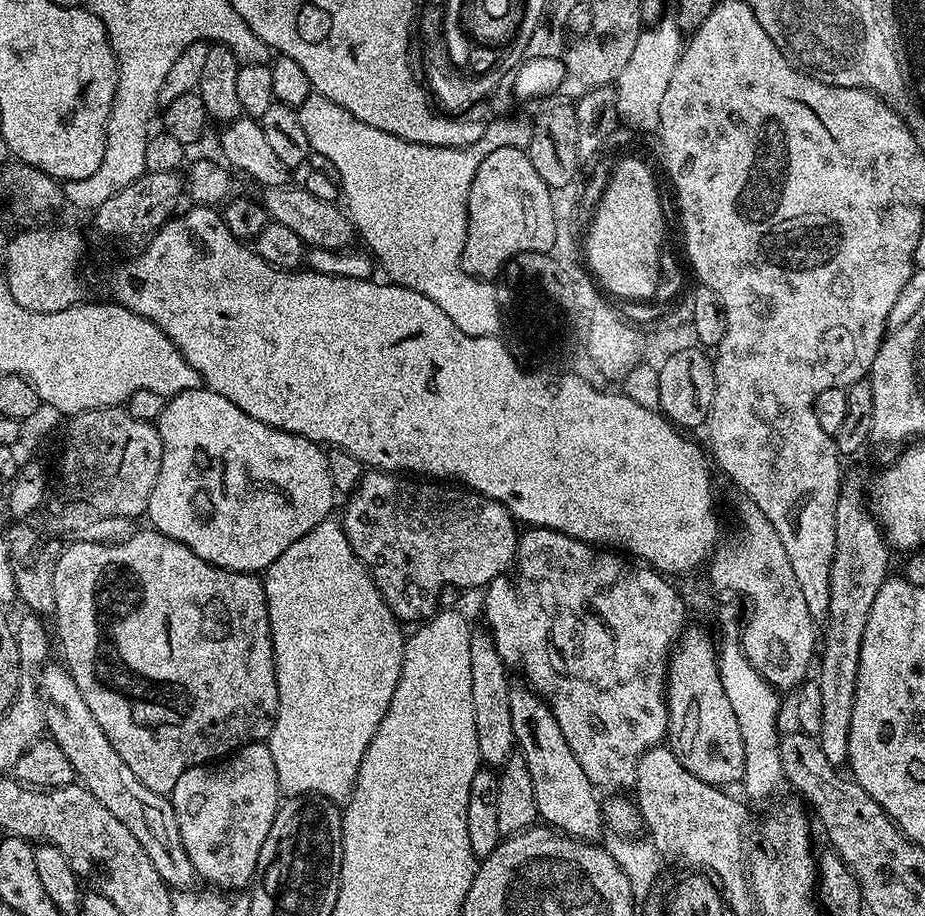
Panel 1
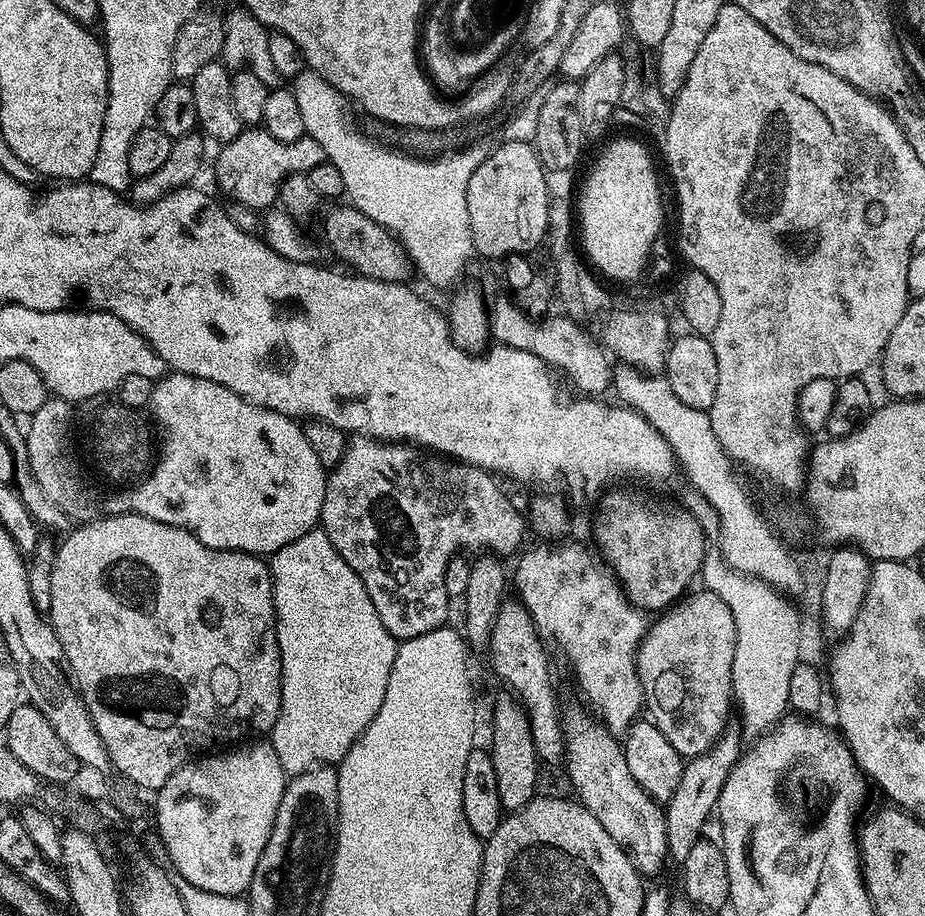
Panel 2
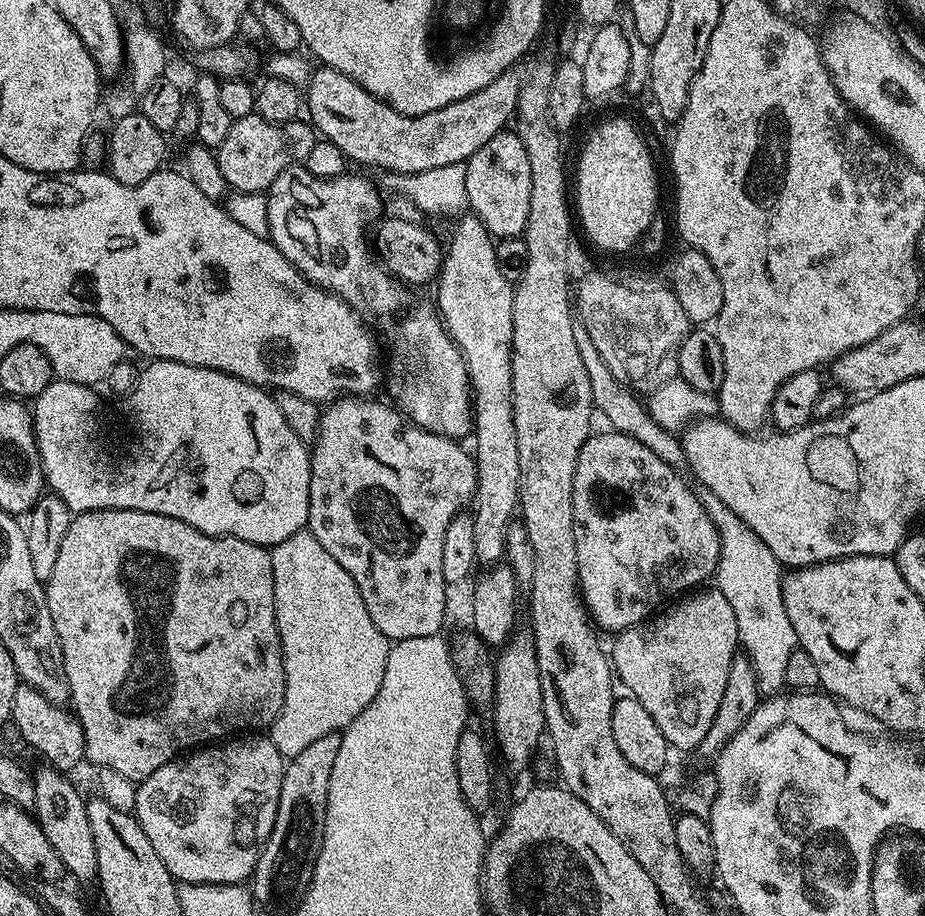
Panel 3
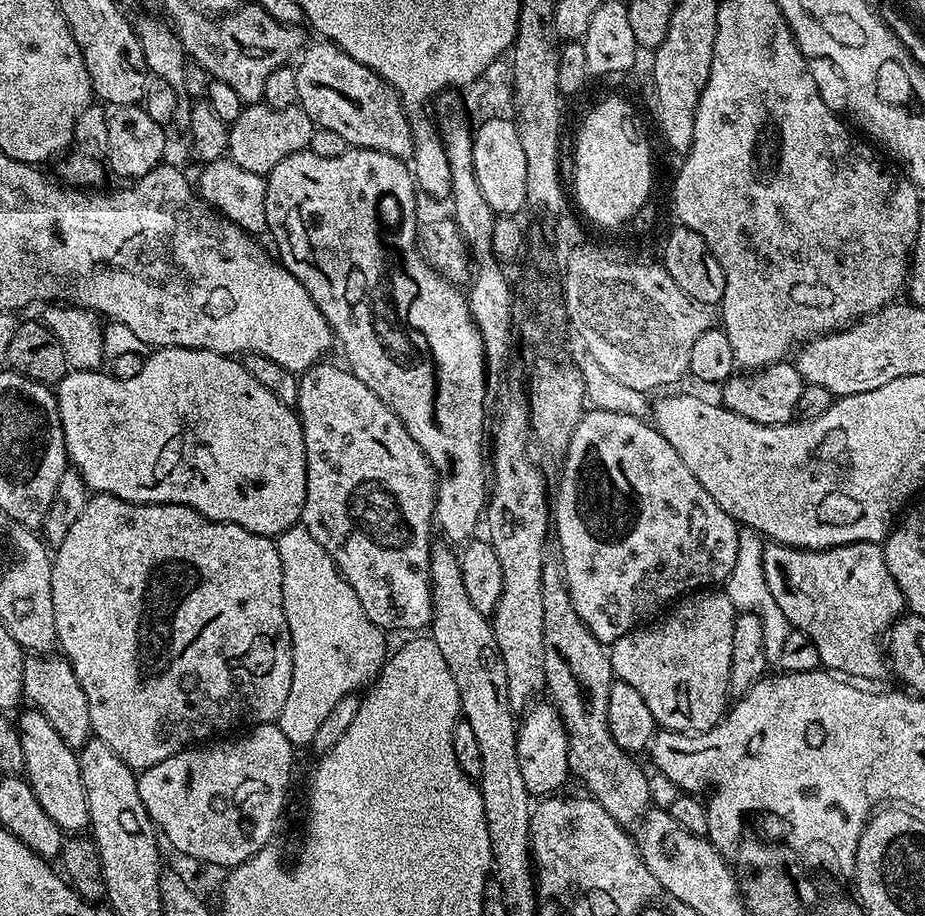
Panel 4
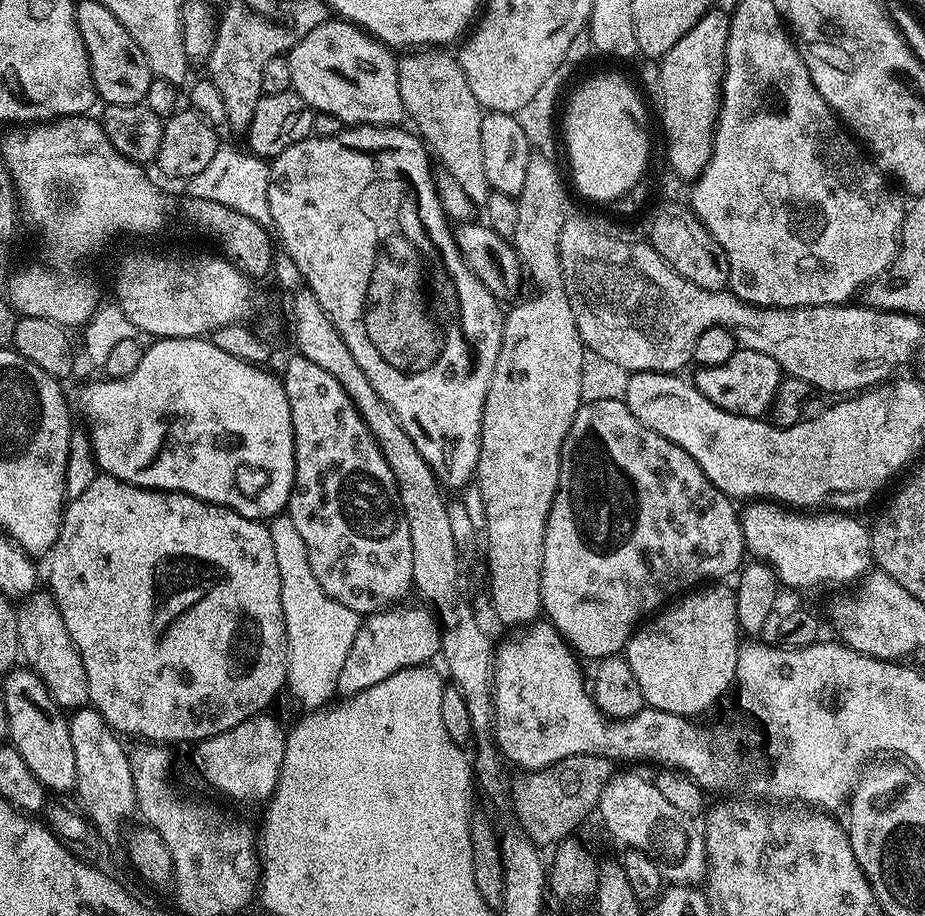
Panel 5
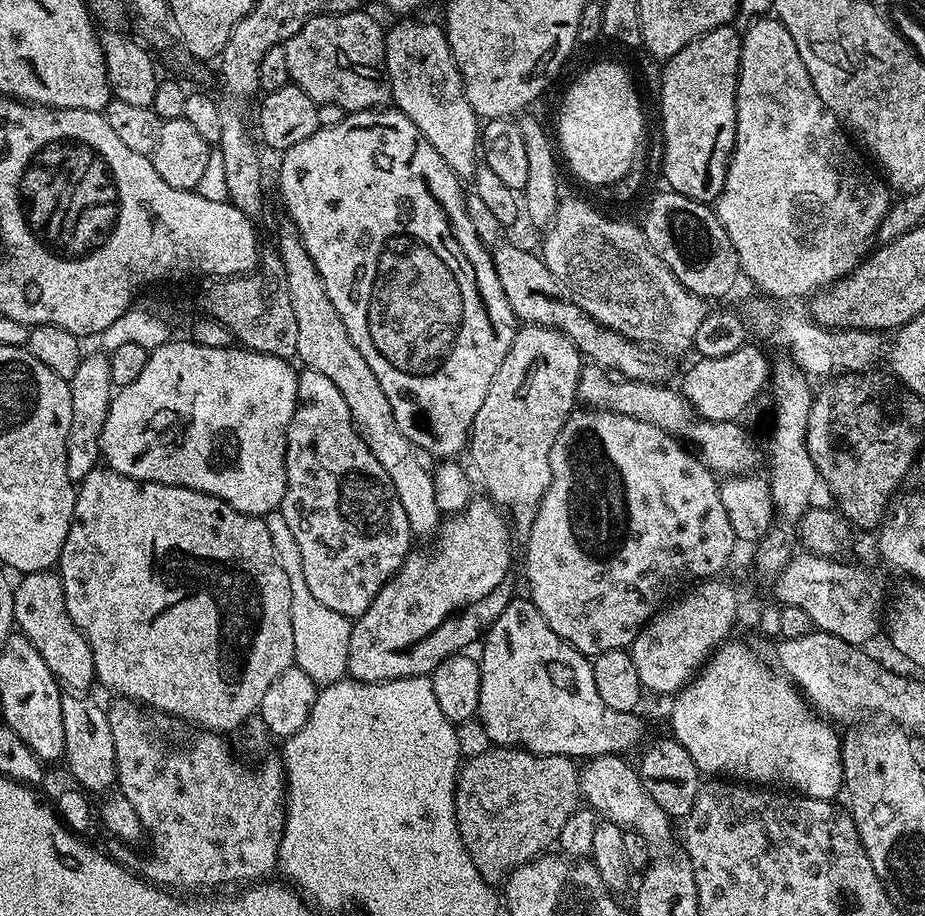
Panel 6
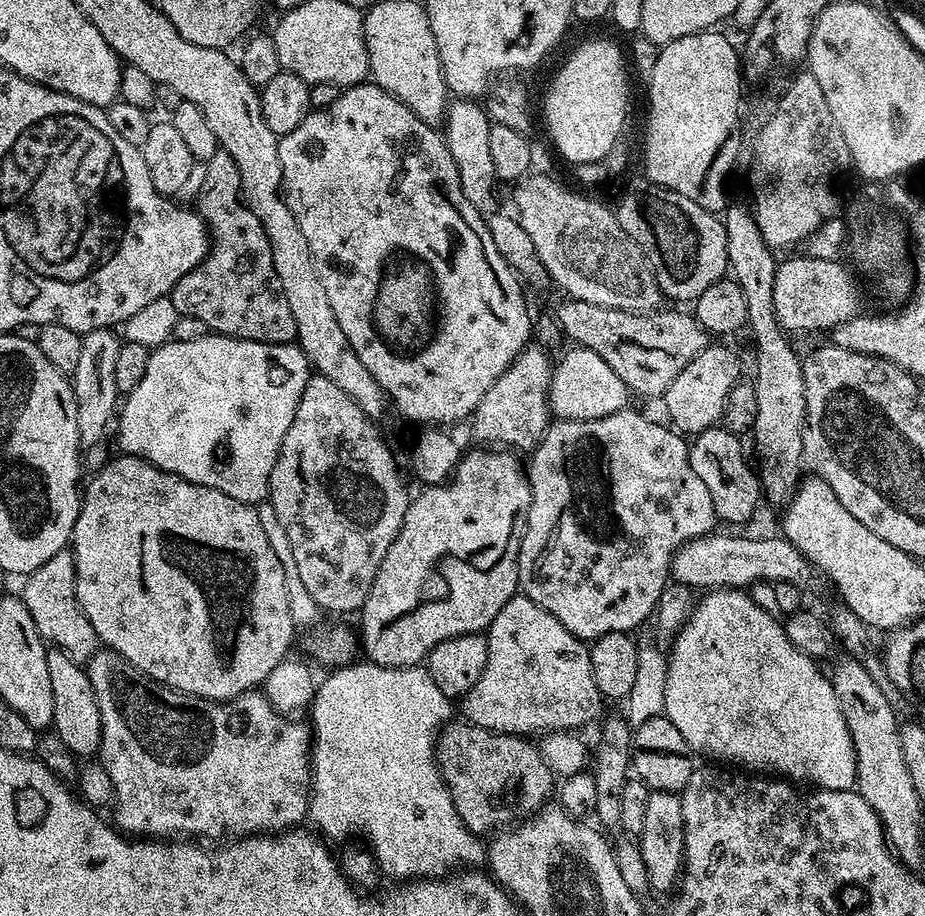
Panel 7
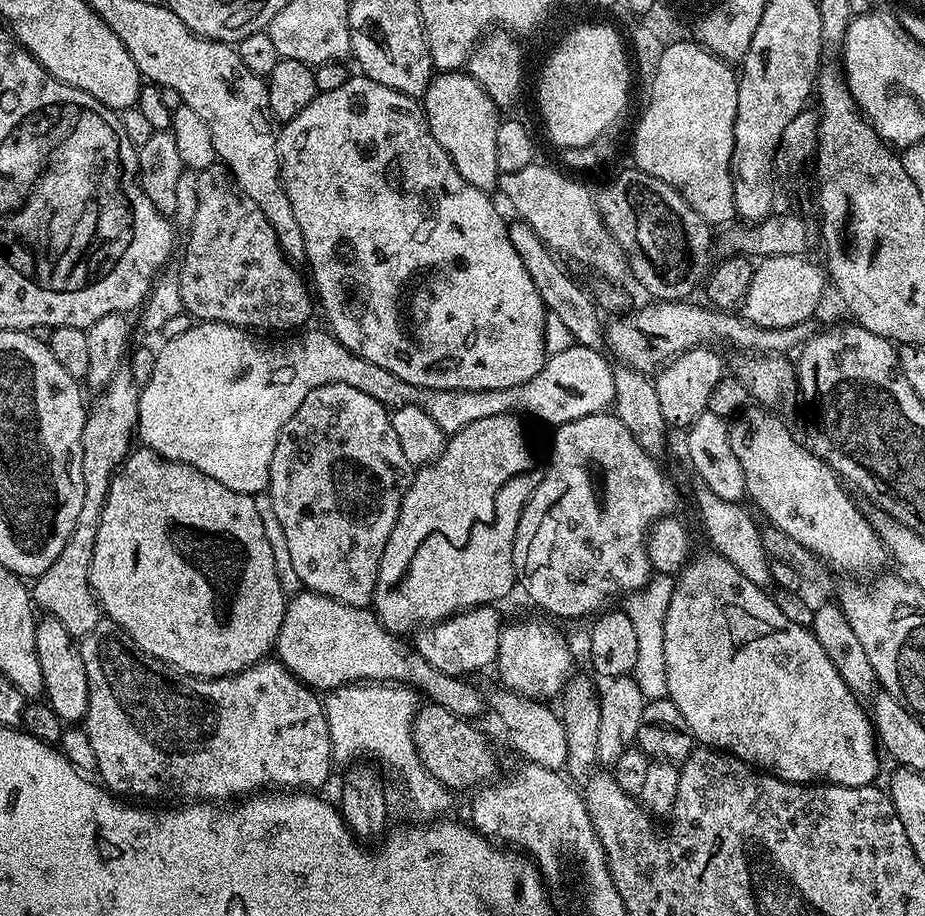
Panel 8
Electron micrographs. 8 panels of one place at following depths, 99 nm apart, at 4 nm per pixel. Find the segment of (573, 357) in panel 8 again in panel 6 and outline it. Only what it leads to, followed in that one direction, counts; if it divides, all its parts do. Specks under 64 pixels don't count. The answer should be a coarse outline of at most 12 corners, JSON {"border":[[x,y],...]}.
{"border":[[580,370],[578,400],[696,444],[714,474],[748,474],[758,448],[730,420],[704,420],[664,382]]}

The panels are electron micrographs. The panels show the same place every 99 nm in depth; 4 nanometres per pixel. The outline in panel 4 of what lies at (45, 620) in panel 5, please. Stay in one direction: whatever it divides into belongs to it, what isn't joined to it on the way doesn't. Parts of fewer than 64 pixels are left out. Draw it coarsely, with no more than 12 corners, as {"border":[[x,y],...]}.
{"border":[[63,655],[24,661],[23,699],[74,749],[92,736]]}

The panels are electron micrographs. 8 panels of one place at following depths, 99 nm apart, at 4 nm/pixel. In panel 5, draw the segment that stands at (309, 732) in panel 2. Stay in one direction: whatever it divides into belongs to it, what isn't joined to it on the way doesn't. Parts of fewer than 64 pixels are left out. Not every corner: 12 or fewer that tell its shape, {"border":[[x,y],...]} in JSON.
{"border":[[287,514],[268,529],[282,578],[286,688],[306,710],[337,695],[362,616],[310,570]]}

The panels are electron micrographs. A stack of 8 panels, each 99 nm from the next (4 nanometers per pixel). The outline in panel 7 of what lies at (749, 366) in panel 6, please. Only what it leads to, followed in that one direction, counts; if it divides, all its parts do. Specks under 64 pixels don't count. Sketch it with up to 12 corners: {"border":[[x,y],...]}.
{"border":[[716,342],[670,382],[662,403],[681,434],[717,427],[741,379]]}

